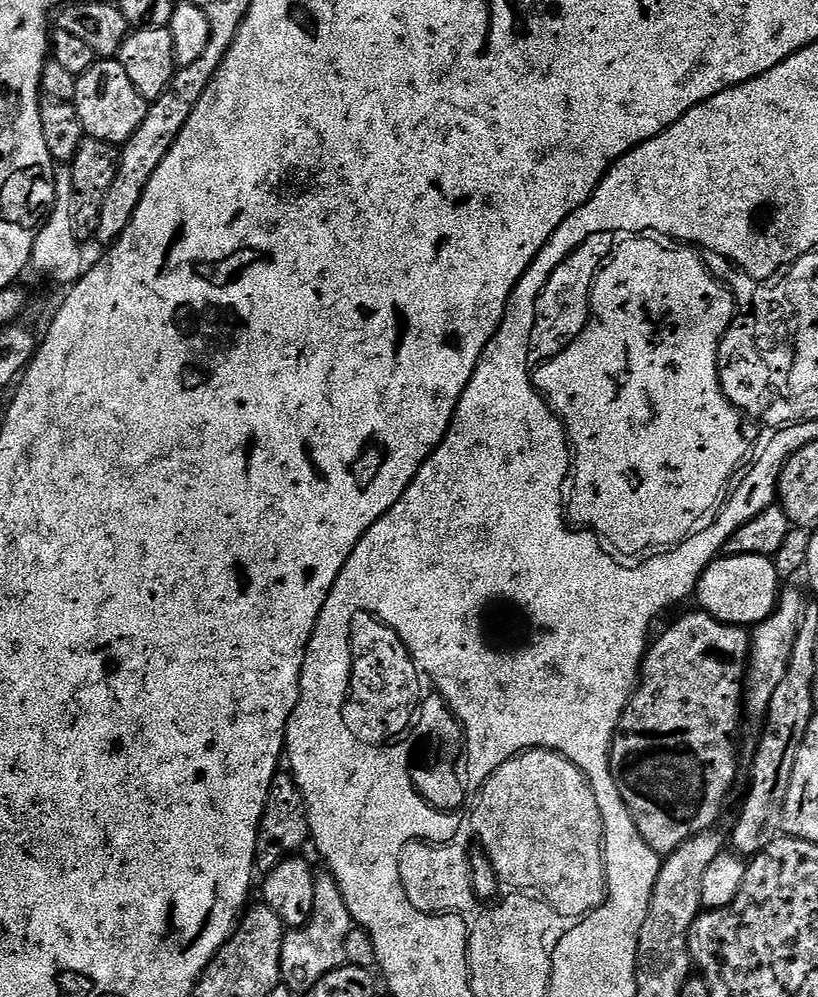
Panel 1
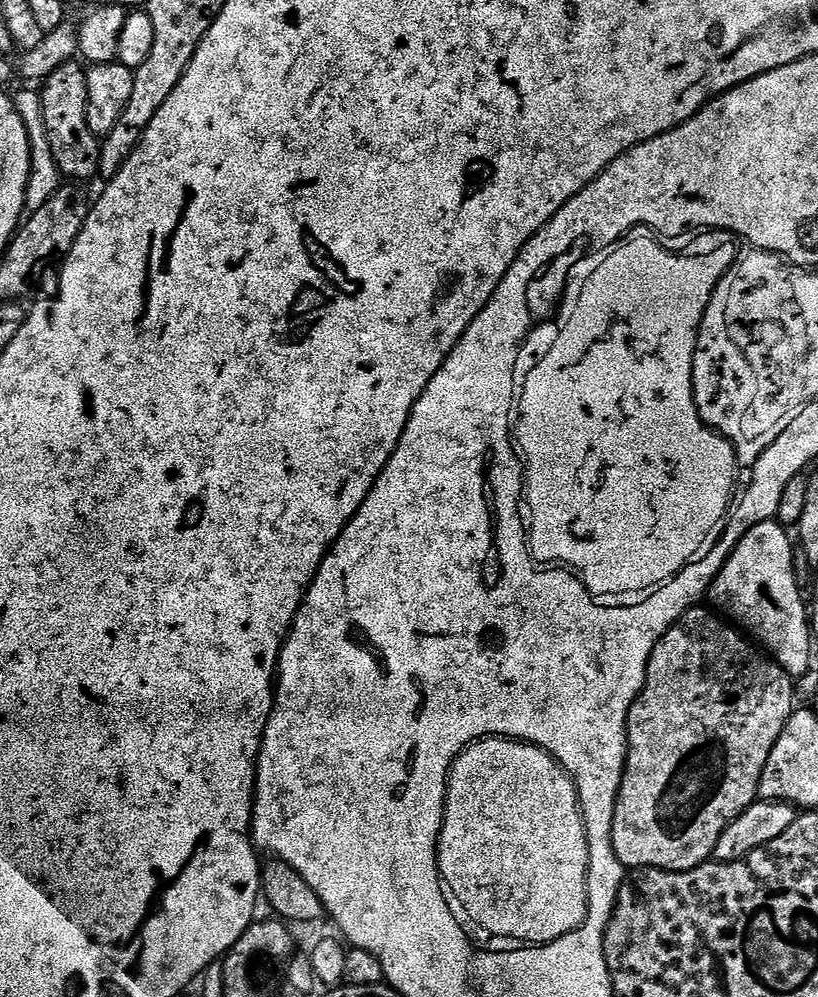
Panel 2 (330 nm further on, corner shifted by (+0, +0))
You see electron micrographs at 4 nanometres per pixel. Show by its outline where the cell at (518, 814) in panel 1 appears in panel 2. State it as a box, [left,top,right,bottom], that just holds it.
[436,738,590,946]

